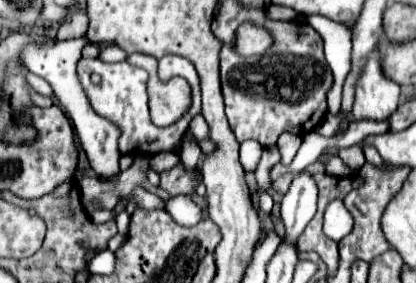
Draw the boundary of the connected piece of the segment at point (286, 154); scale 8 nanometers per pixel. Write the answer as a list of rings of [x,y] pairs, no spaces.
[[[284,132],[280,138],[278,138],[278,150],[280,150],[280,156],[282,156],[282,164],[288,166],[292,162],[292,158],[296,156],[298,148],[302,144],[302,138],[296,136],[296,134],[290,134],[290,132]]]

